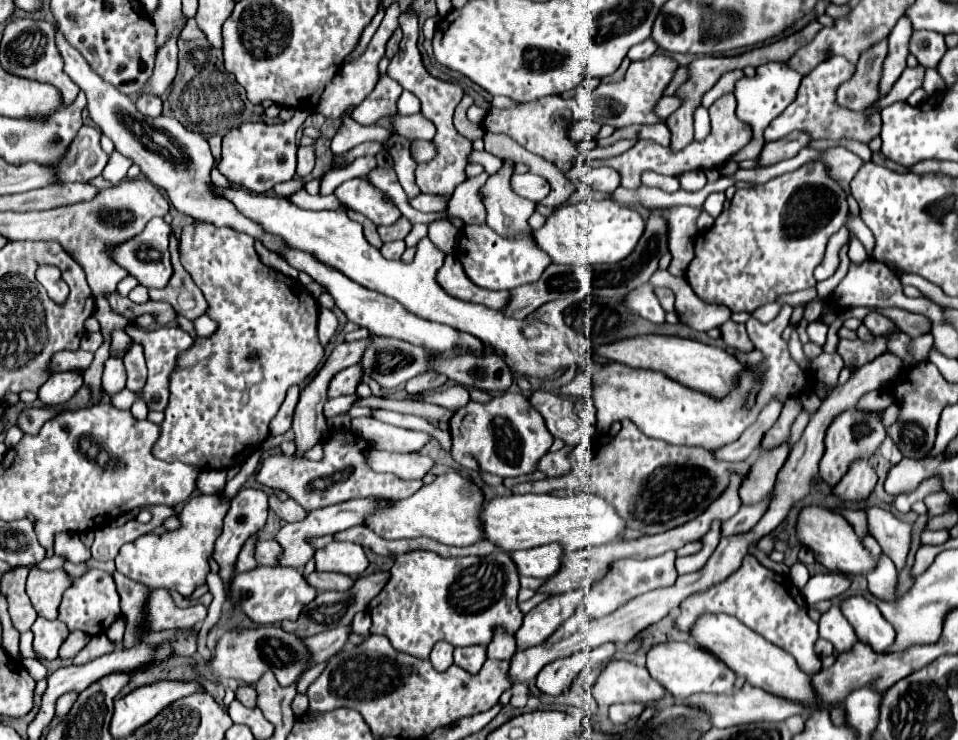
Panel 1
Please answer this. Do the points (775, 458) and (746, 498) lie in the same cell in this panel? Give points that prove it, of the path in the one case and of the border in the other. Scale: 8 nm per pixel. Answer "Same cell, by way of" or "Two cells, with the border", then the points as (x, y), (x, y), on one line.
Same cell, by way of (755, 478)

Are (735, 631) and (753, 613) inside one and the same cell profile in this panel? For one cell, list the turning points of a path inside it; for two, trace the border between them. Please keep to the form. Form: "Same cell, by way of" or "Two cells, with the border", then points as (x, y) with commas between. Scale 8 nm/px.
Two cells, with the border (699, 617), (704, 613), (730, 614), (743, 622), (747, 628), (751, 628), (753, 632), (764, 636), (767, 642), (777, 646)

